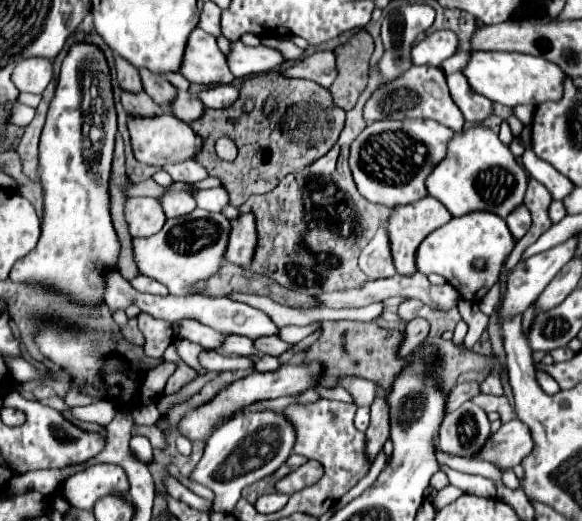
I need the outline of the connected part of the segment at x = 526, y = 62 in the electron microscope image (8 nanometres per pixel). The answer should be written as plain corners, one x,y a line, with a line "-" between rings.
472,51
472,59
468,67
462,71
468,83
480,95
488,97
494,103
502,103
508,107
516,105
532,105
538,107
546,101
560,101
564,93
566,73
556,65
536,55
524,53
504,53
504,51

